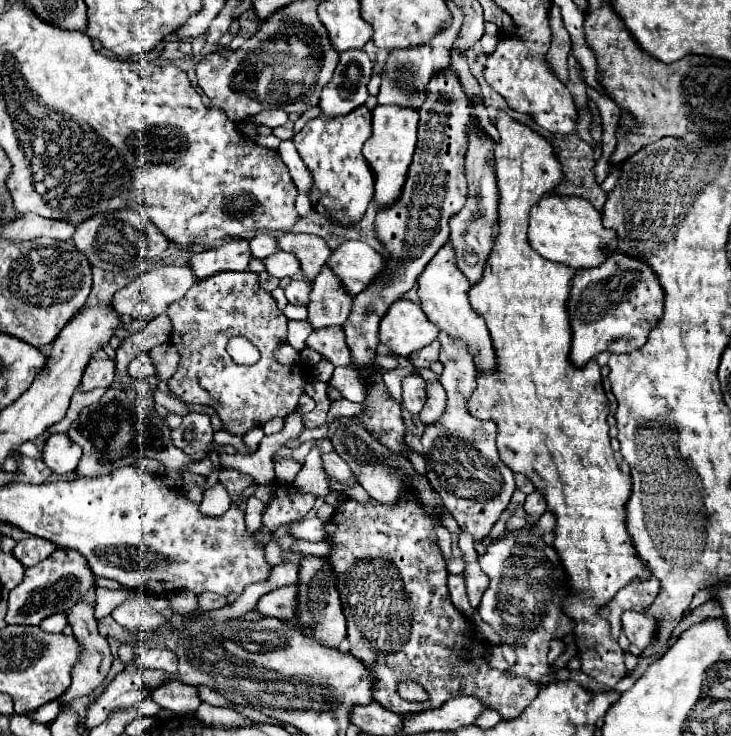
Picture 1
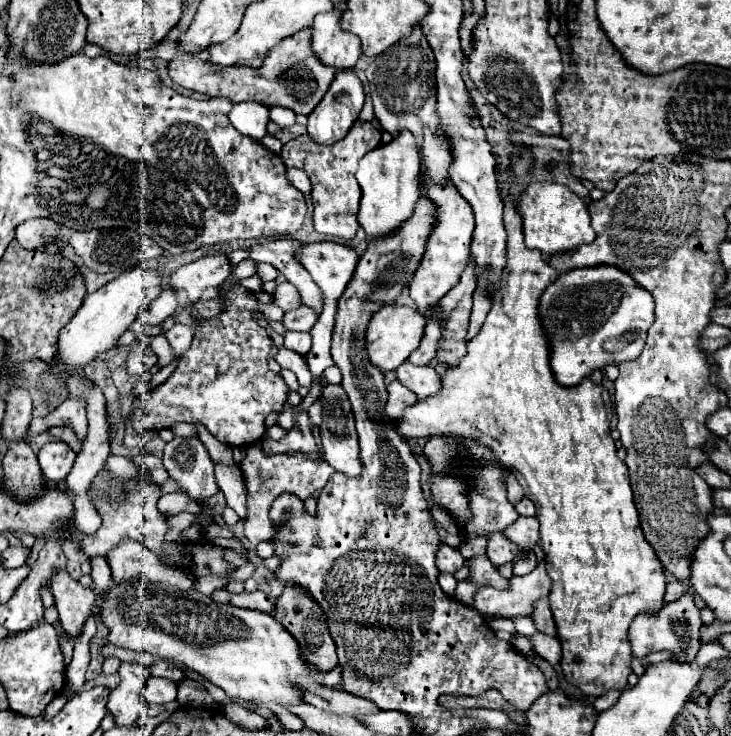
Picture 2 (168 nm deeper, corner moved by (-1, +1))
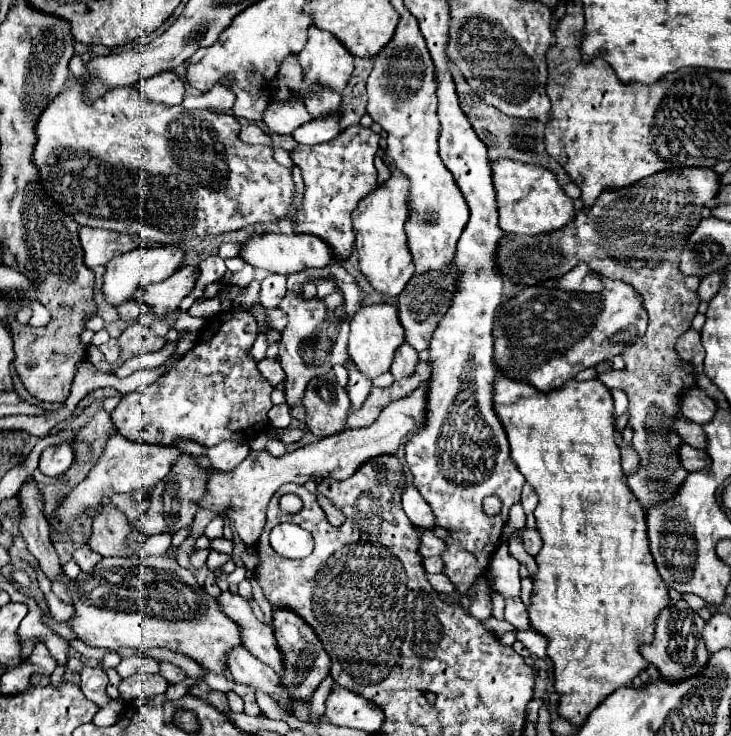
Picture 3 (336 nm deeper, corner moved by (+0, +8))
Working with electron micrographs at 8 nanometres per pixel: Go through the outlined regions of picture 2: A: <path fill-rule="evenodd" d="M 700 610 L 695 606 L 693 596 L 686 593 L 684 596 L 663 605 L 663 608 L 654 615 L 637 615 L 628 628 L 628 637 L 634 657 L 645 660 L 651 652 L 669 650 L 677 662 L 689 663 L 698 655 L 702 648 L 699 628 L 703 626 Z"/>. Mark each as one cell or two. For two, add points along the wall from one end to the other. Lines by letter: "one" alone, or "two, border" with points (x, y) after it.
A: one

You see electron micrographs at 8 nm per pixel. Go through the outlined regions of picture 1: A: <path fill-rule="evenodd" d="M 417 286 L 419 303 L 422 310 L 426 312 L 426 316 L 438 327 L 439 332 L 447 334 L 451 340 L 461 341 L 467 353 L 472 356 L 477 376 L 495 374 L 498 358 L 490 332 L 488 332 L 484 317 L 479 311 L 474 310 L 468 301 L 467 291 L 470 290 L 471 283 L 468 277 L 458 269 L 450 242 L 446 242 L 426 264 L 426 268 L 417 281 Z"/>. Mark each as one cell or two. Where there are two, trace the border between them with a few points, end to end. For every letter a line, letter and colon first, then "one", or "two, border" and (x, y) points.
A: one

